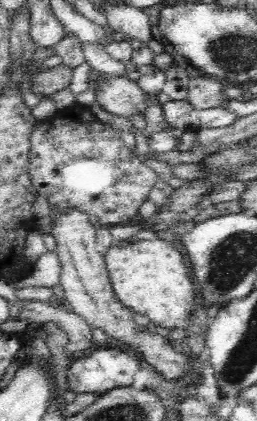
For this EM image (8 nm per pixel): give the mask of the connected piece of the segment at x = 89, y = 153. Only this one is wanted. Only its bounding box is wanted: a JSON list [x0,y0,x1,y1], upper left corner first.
[29,102,157,227]

